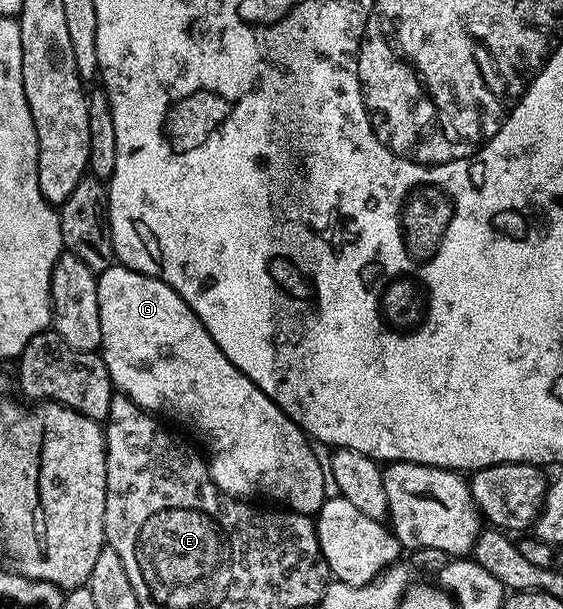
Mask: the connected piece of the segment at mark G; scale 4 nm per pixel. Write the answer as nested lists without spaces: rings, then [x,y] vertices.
[[[117,262],[108,270],[97,273],[97,278],[98,301],[100,302],[100,334],[102,335],[100,355],[102,361],[108,366],[108,374],[111,382],[114,383],[115,389],[132,402],[136,402],[136,406],[140,406],[145,412],[157,414],[162,418],[171,416],[172,419],[179,420],[180,423],[194,428],[195,434],[202,439],[203,446],[201,445],[201,447],[208,457],[208,467],[212,482],[225,496],[235,498],[267,496],[270,500],[282,500],[281,507],[283,509],[299,512],[308,517],[313,517],[317,514],[322,508],[323,502],[328,499],[324,490],[324,474],[327,469],[322,468],[320,462],[316,462],[316,454],[311,441],[297,424],[294,424],[282,413],[280,406],[276,406],[276,402],[272,402],[272,398],[265,396],[243,372],[236,370],[236,366],[232,366],[232,362],[228,362],[224,350],[220,350],[220,346],[216,346],[212,334],[208,334],[208,330],[200,322],[200,318],[186,305],[184,298],[180,298],[180,294],[176,294],[176,290],[172,290],[172,286],[168,286],[163,280],[145,276],[136,270],[125,268]]]

